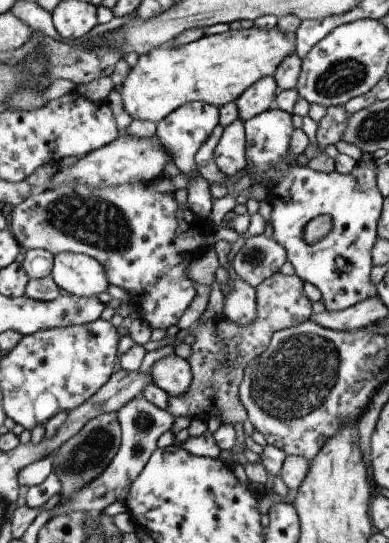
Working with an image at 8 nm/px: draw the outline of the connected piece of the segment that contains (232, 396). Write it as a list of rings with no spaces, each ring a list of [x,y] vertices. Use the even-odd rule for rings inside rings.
[[[279,272],[274,273],[271,277],[264,279],[257,284],[254,289],[256,299],[256,316],[253,322],[248,326],[237,326],[236,323],[230,322],[223,316],[213,317],[198,324],[193,336],[195,341],[190,345],[189,357],[185,360],[190,367],[192,380],[187,391],[180,396],[168,397],[166,410],[172,415],[173,419],[183,415],[199,416],[208,418],[215,413],[219,414],[221,424],[231,424],[235,422],[242,423],[246,419],[246,411],[238,398],[238,385],[241,383],[244,367],[253,358],[256,358],[262,351],[265,351],[272,333],[298,326],[304,321],[309,320],[311,313],[311,302],[303,295],[302,281],[295,275],[283,275]]]

